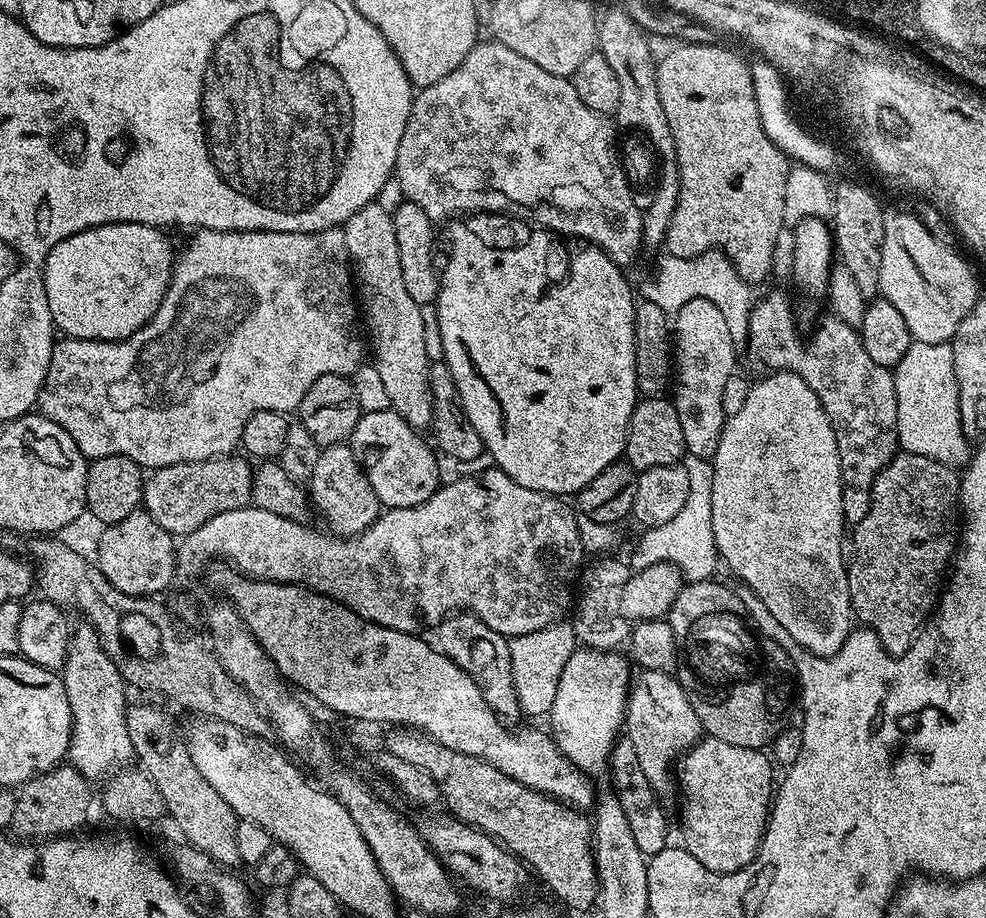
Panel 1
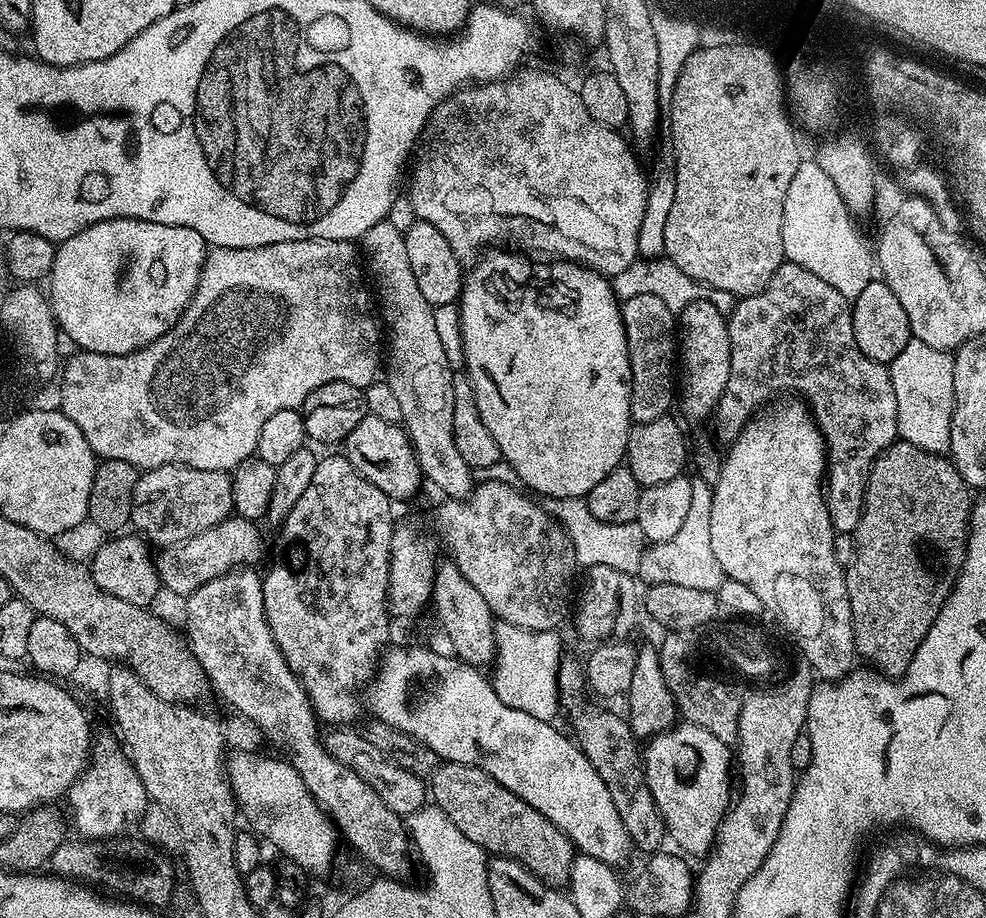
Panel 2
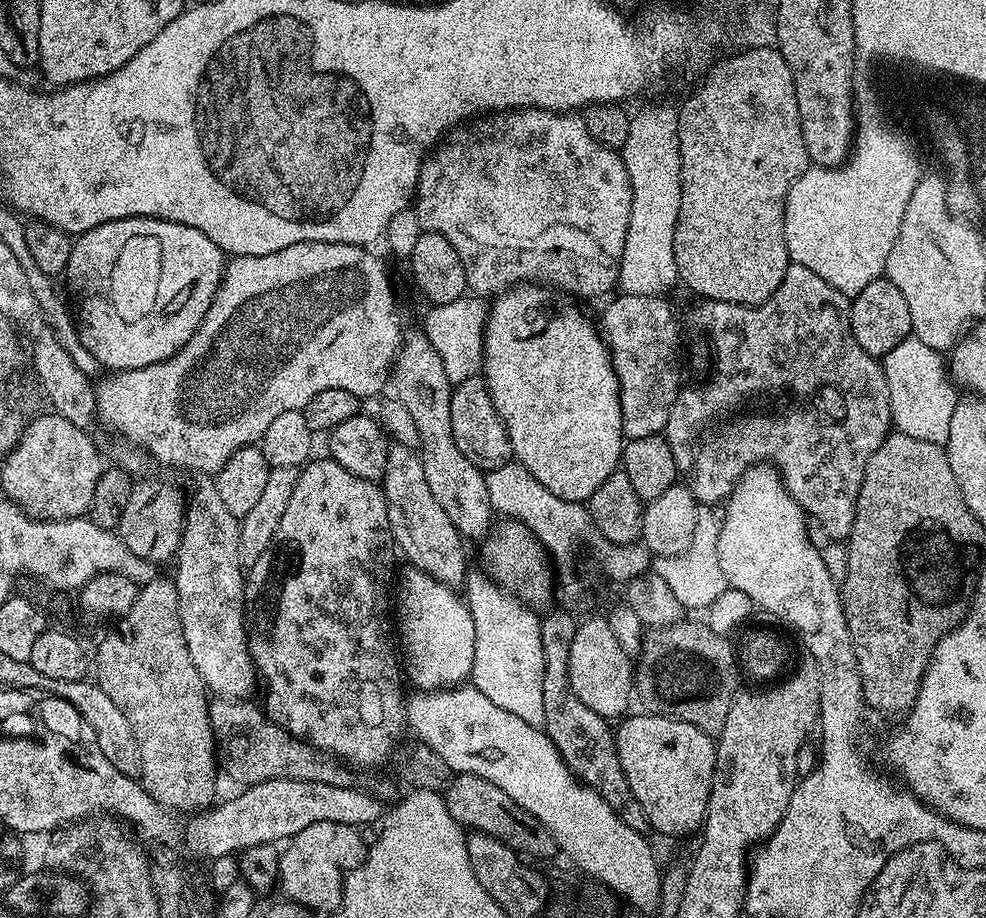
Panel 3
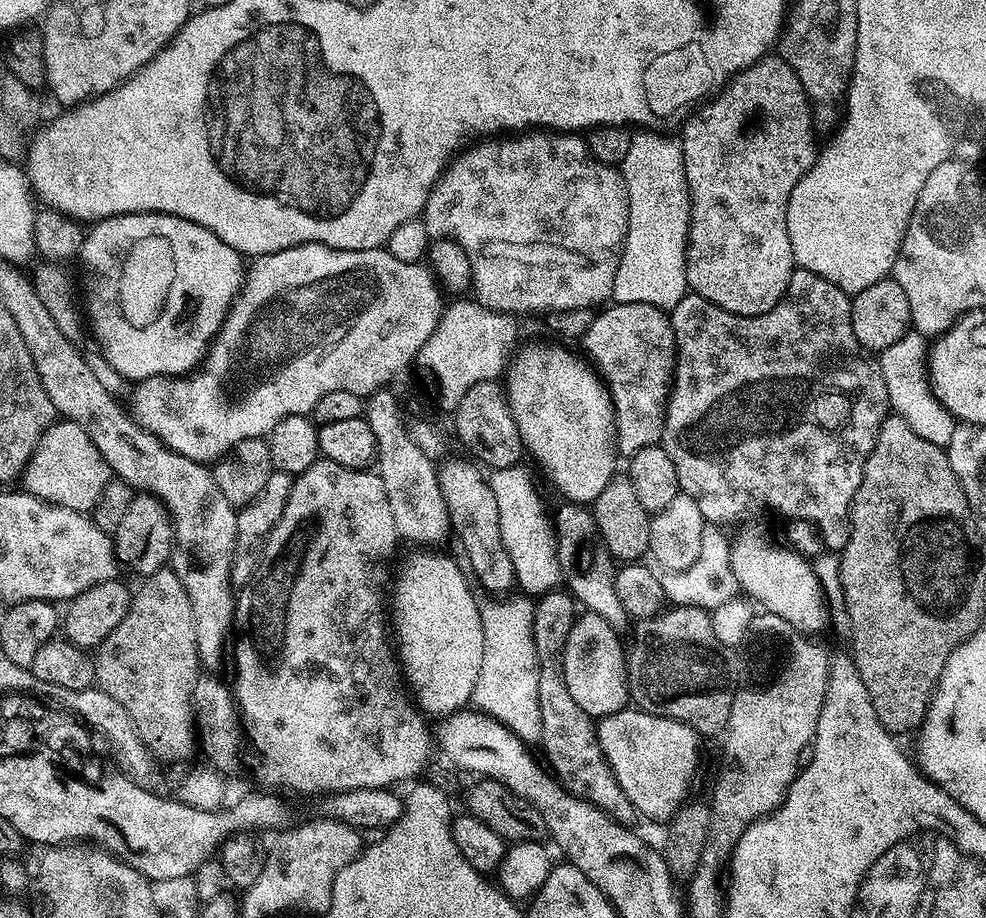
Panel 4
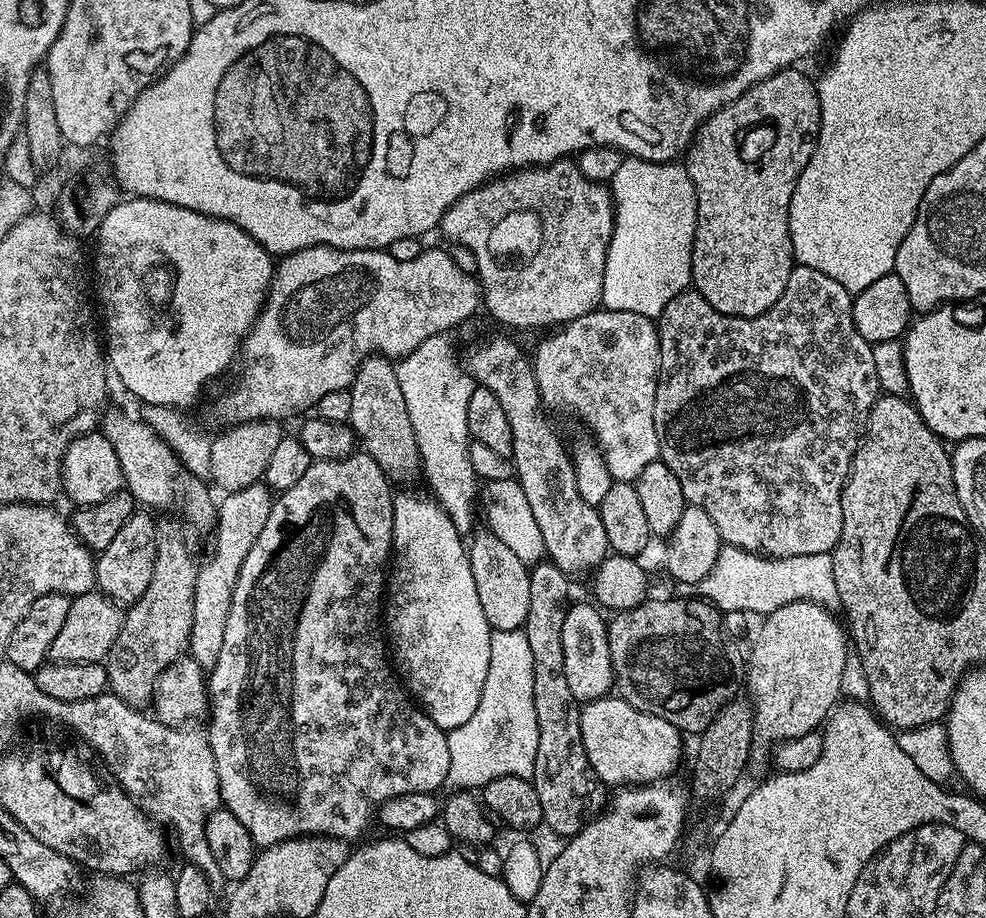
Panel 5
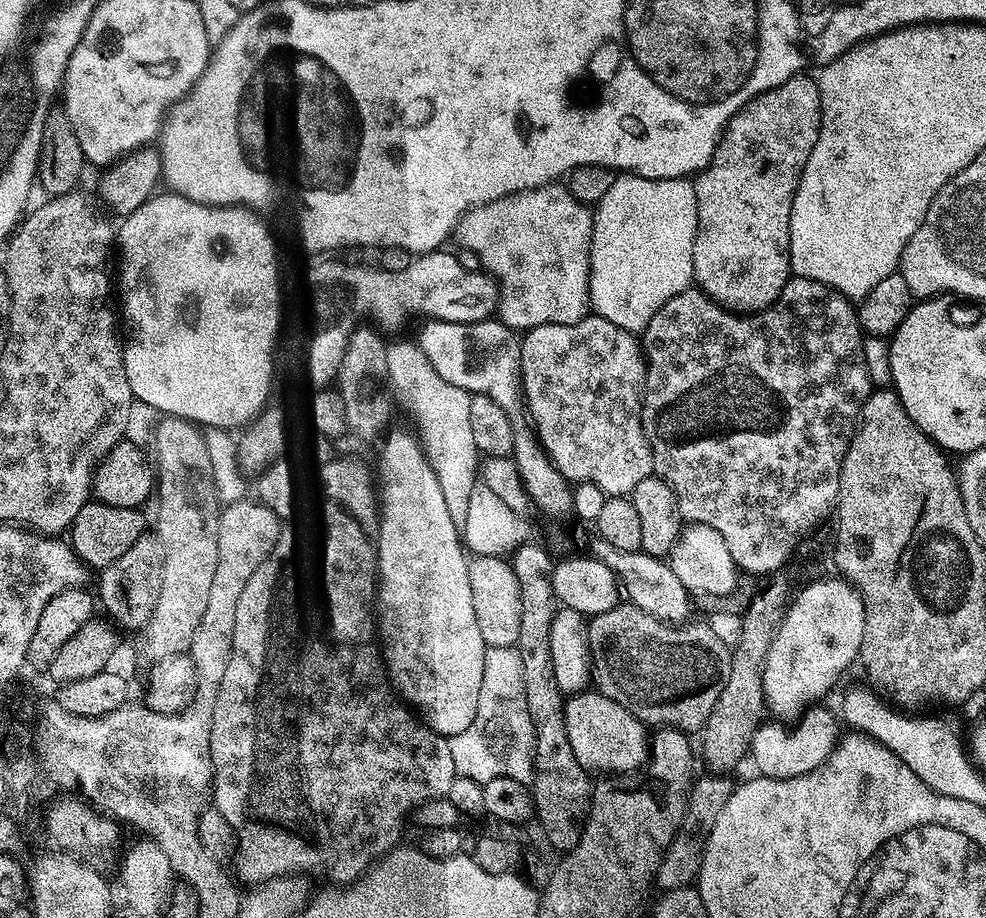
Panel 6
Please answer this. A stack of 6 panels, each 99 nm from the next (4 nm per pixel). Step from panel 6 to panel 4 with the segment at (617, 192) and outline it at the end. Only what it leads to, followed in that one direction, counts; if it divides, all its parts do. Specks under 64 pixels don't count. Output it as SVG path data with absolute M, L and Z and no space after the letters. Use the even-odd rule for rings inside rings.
M650 130L637 131L626 158L618 165L628 195L628 229L612 286L612 300L617 304L646 302L670 310L689 291L684 256L688 252L692 203L688 200L684 152L679 139L666 139Z

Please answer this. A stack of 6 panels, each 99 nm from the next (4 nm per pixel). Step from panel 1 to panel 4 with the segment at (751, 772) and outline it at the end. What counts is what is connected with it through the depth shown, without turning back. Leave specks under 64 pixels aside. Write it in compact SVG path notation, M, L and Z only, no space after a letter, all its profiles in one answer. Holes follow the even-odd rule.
M635 707L623 708L609 716L599 717L596 724L596 737L600 743L602 754L612 767L614 778L618 778L618 786L626 790L626 798L634 802L637 813L641 817L649 816L652 820L667 822L685 803L688 787L696 776L696 763L700 760L701 737L690 726L665 716L655 716L649 712L641 712Z

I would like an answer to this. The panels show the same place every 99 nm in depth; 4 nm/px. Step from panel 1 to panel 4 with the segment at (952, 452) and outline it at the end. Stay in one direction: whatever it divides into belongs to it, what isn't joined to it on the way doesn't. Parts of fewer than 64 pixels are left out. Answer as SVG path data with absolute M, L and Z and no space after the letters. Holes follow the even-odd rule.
M909 330L902 338L898 338L898 342L894 342L894 346L886 346L886 350L879 353L878 359L880 369L882 370L882 378L886 382L889 409L891 409L895 415L905 420L910 426L910 430L914 430L914 434L918 434L918 438L926 438L926 442L934 442L934 446L947 449L950 438L954 438L954 430L958 427L958 424L957 421L949 415L948 411L937 402L936 396L933 395L928 385L926 359L930 351L929 346L929 341L921 332Z

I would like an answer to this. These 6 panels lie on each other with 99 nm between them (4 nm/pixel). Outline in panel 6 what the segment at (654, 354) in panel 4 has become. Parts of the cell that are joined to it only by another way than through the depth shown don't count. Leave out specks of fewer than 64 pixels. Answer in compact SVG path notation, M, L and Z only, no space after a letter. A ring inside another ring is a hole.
M595 314L583 316L578 322L573 324L543 324L527 329L523 333L520 341L520 377L524 383L524 402L530 423L540 440L540 445L544 448L544 455L549 456L552 464L564 477L577 485L593 484L598 486L605 497L628 496L642 482L642 478L653 475L652 467L652 447L644 433L642 418L640 417L640 405L642 403L642 393L644 391L644 373L646 371L646 361L642 351L642 344L633 333L622 330L614 326L614 322L606 322L606 318Z

